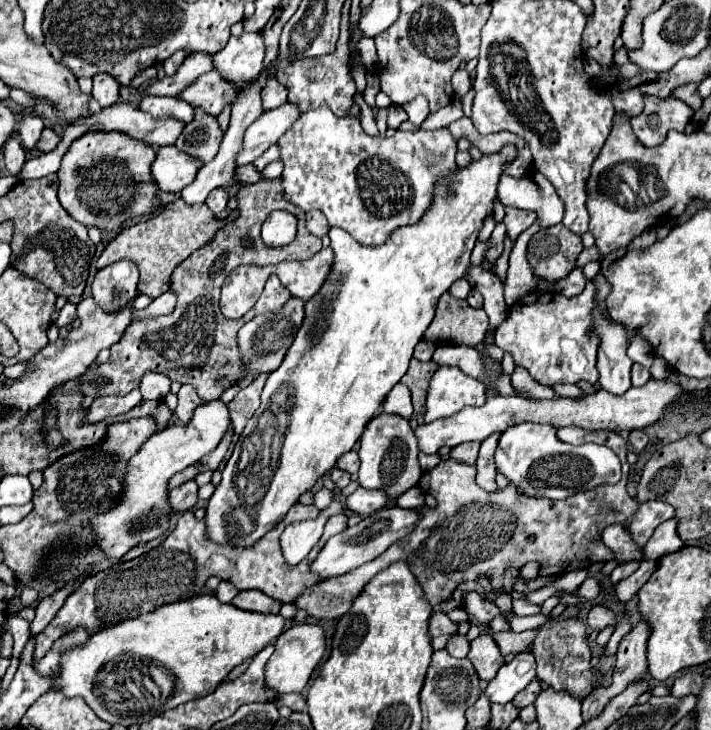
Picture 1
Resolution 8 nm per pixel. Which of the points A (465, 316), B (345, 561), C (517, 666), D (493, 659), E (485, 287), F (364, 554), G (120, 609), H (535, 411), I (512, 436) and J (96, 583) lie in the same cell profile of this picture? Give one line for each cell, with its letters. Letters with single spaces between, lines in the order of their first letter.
A
B F
C
D
E
G J
H
I

